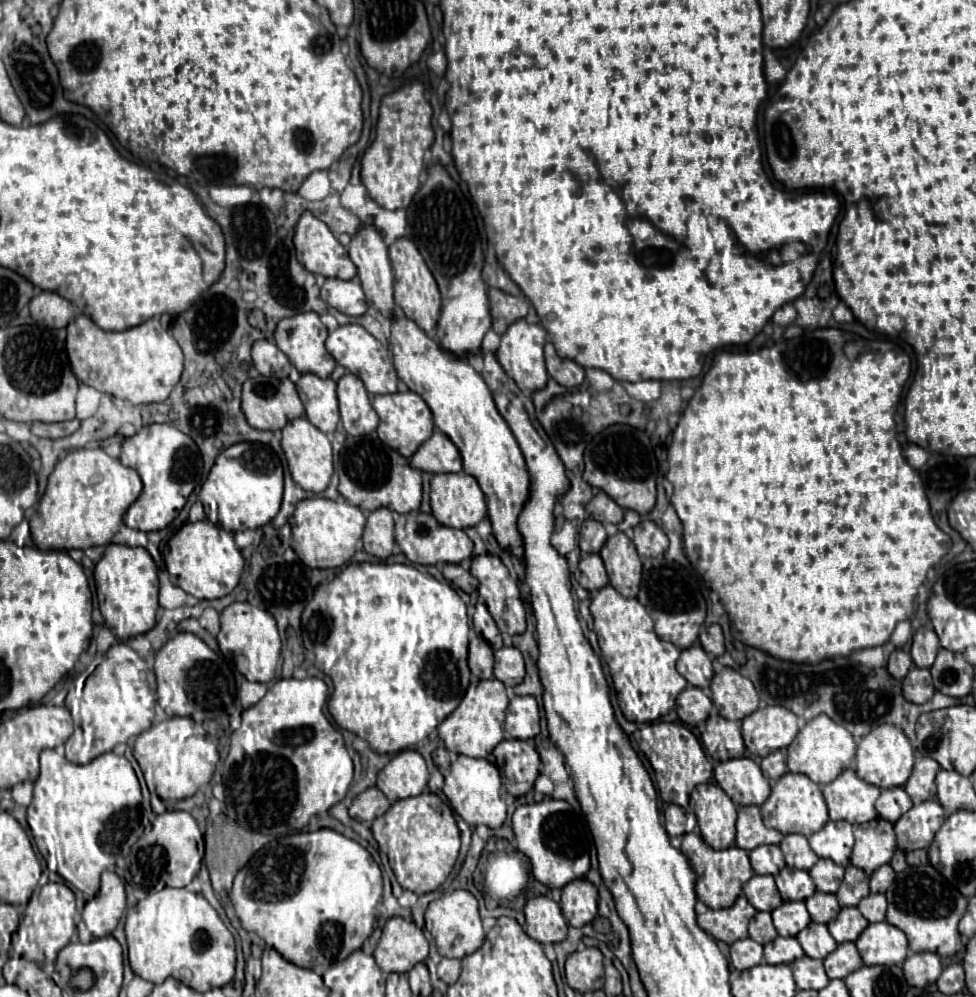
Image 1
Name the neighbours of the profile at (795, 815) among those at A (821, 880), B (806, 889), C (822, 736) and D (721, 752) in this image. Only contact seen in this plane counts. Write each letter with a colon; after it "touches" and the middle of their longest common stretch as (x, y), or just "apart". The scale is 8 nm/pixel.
A: apart
B: apart
C: touches (805, 775)
D: apart

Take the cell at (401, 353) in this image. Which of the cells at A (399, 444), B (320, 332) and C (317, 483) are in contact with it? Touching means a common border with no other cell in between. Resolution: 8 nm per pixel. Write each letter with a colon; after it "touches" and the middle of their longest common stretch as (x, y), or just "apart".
A: touches (424, 403)
B: apart
C: apart

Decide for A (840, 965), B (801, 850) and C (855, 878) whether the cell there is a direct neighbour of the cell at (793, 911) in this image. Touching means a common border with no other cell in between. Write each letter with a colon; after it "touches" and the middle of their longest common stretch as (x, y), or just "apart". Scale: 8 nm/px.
A: apart
B: apart
C: apart

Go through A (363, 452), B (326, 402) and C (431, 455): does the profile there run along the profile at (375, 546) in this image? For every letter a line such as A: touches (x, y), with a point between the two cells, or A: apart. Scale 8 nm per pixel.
A: touches (384, 507)
B: apart
C: apart

